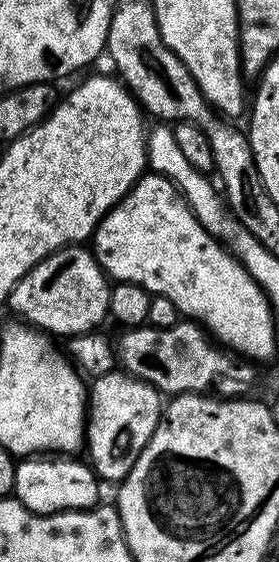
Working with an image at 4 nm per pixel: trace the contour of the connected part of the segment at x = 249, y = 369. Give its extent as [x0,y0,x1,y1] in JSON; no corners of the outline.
[115,320,258,398]

